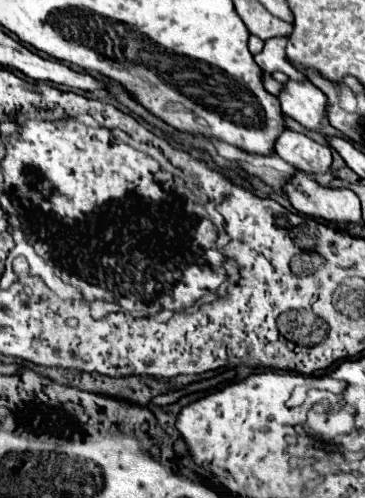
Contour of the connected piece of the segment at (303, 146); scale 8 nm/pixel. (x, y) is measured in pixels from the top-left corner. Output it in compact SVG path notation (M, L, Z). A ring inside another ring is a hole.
M286 130L276 140L276 154L284 158L288 164L308 174L328 172L332 166L332 152L326 146L314 142L306 134L292 130Z

